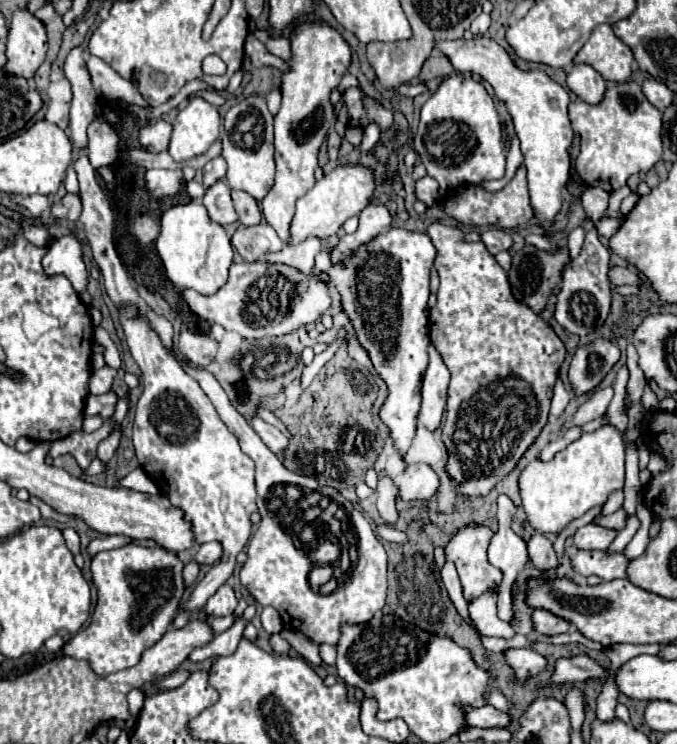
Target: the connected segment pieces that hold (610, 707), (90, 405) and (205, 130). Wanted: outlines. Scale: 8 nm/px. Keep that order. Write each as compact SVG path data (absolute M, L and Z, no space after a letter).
M609 680L609 682L603 686L601 694L597 696L597 718L599 718L599 720L611 720L611 718L615 716L617 696L619 696L619 692L617 692L617 688L613 686L613 682Z
M113 390L107 394L101 394L101 396L89 394L85 400L85 416L101 416L103 420L109 420L115 412L117 400L119 400L119 396Z
M197 96L177 114L167 152L175 162L191 160L209 150L209 146L219 138L219 130L221 116L217 108Z

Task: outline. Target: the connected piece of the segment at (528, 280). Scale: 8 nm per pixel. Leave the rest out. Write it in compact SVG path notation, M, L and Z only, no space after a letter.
M529 244L523 246L513 256L511 268L507 272L509 282L511 282L511 292L515 294L515 300L523 302L531 310L535 310L535 314L541 314L543 308L545 308L545 304L547 304L547 298L549 298L551 290L555 288L555 284L561 278L561 270L567 264L567 260L569 260L567 248L557 250L557 252L543 252L543 250L537 250L535 246L529 246Z

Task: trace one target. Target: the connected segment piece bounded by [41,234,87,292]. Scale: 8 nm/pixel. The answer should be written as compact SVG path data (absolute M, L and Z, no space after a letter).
M73 234L63 236L53 246L49 246L41 264L47 276L67 276L77 292L87 288L87 270L81 256L81 244Z

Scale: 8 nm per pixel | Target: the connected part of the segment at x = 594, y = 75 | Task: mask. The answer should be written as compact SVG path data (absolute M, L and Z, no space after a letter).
M571 64L567 68L567 86L581 100L585 100L589 104L599 104L605 94L607 82L589 64Z

